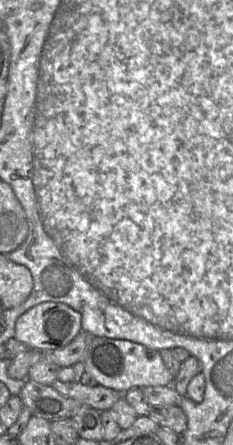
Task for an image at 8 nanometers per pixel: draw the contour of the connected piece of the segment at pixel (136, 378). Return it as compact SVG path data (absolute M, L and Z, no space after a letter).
M95 337L88 347L84 364L85 372L92 375L99 385L122 394L134 388L169 386L174 381L157 350L130 340Z

